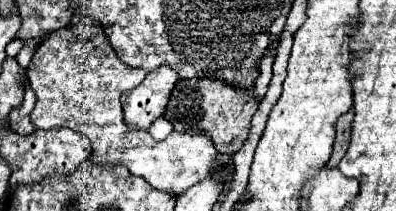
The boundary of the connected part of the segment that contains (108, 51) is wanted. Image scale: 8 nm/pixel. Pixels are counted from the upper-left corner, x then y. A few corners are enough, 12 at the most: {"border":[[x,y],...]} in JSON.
{"border":[[99,20],[51,32],[27,68],[31,122],[83,134],[99,164],[181,194],[211,174],[203,134],[129,130],[145,78]]}

